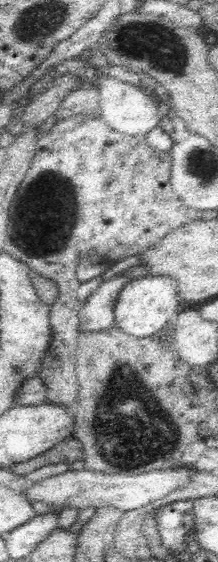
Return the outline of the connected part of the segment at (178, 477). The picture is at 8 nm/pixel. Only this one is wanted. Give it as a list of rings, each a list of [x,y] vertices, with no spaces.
[[[181,466],[168,469],[152,470],[140,475],[127,473],[105,474],[87,469],[67,470],[56,476],[31,482],[31,488],[25,492],[29,502],[37,499],[56,508],[96,509],[99,507],[113,507],[119,512],[141,509],[147,504],[155,503],[159,498],[167,496],[169,492],[185,486],[191,482],[193,467]]]

